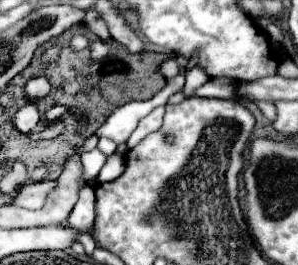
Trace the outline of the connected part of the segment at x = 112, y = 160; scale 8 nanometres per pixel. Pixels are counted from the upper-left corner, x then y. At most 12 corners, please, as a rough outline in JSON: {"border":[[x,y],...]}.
{"border":[[113,153],[97,175],[99,183],[113,181],[123,173],[123,155]]}

